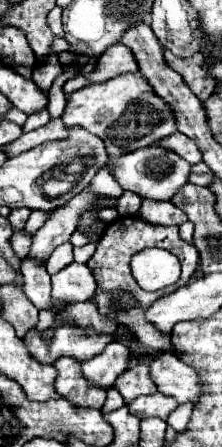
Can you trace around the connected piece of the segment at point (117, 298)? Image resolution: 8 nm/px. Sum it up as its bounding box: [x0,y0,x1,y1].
[87,217,199,349]

